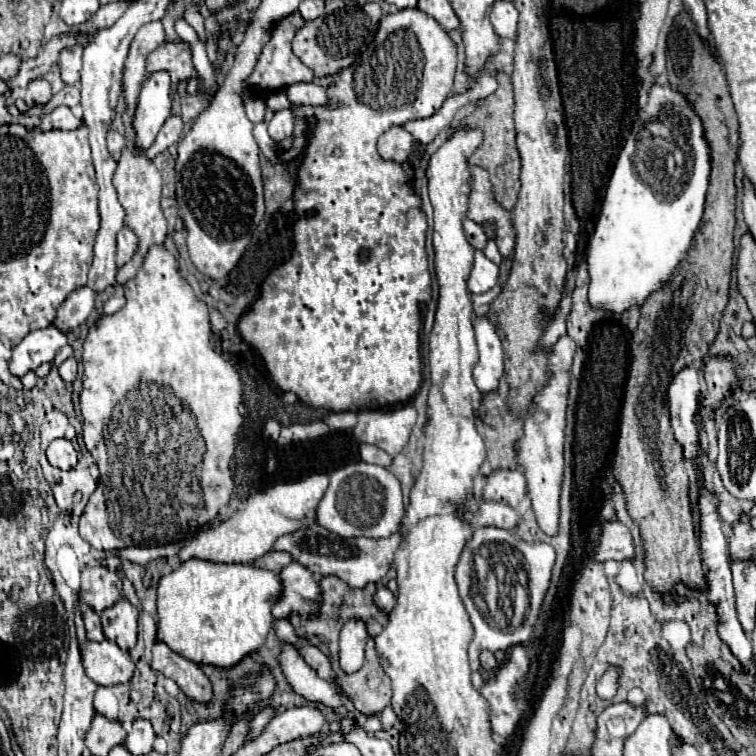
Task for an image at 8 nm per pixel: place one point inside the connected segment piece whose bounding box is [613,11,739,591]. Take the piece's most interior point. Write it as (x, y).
(677, 324)

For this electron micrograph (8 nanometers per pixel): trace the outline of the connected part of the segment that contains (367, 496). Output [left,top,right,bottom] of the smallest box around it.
[317,463,405,537]

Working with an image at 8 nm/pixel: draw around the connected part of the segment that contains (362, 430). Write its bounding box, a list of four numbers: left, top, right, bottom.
[353,405,415,457]

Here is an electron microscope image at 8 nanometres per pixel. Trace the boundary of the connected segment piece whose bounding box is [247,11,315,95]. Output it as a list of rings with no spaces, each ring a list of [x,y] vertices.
[[[299,11],[283,17],[283,21],[277,21],[271,29],[271,37],[267,41],[267,45],[261,49],[261,55],[257,59],[257,65],[253,69],[253,73],[247,77],[247,85],[253,93],[259,95],[269,95],[269,93],[279,93],[285,87],[293,85],[293,83],[301,83],[301,81],[313,81],[313,73],[311,69],[307,69],[307,65],[303,65],[299,61],[299,57],[291,51],[291,41],[295,37],[295,33],[305,25],[303,17]]]

